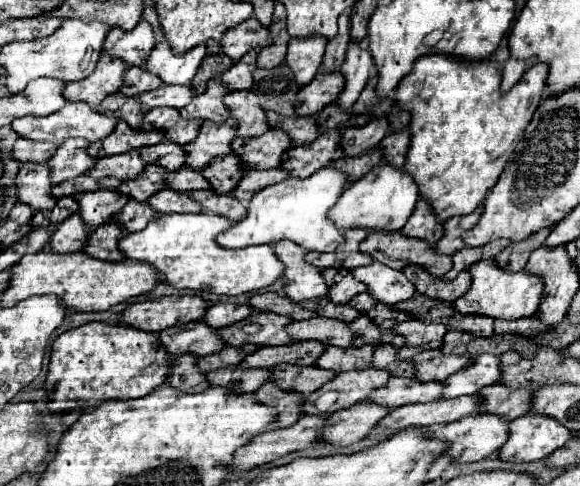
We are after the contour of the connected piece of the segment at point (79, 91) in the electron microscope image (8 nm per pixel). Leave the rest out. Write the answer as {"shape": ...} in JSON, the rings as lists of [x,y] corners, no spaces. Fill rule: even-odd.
{"shape":[[[103,54],[95,72],[83,80],[67,84],[63,88],[63,96],[69,102],[87,102],[91,104],[91,108],[95,108],[103,102],[103,98],[115,94],[117,88],[121,88],[125,68],[127,64],[123,60]]]}

